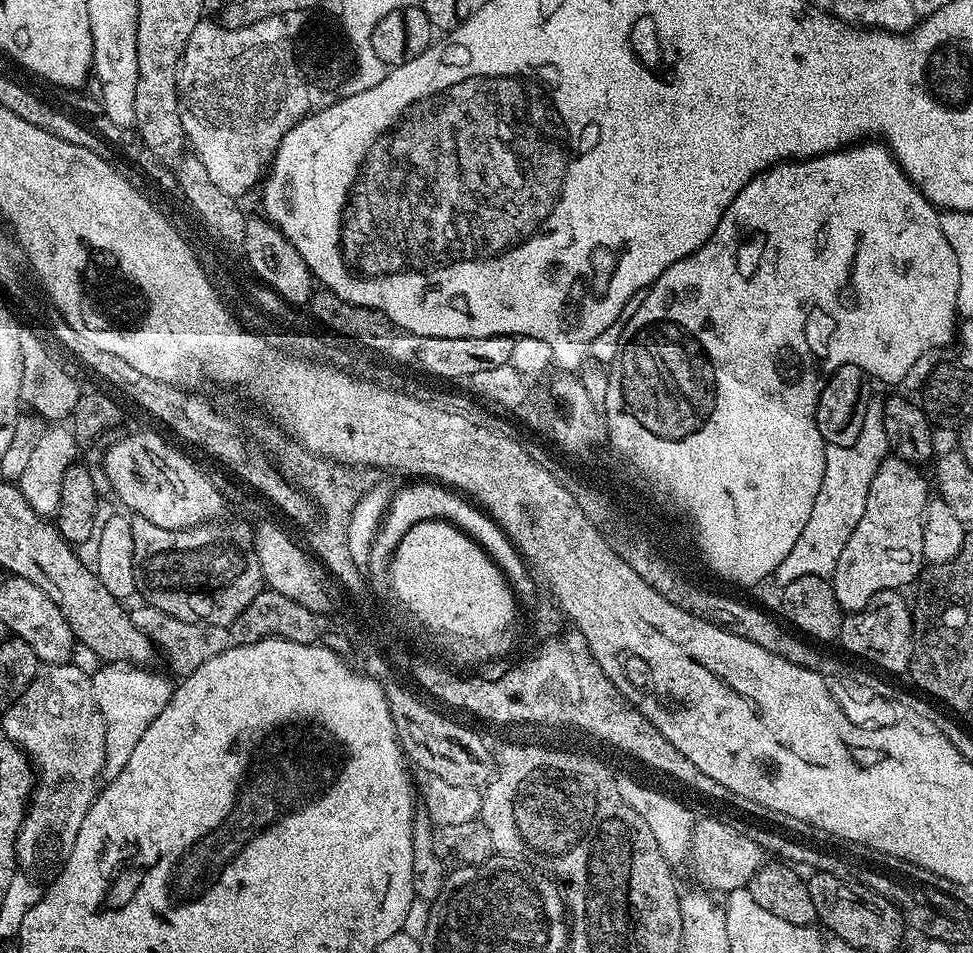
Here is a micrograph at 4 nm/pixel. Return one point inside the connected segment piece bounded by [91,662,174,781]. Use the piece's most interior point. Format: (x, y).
(129, 697)

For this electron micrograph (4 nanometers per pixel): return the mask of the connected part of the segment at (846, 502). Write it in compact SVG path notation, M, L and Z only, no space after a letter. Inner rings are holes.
M880 406L869 407L864 414L862 430L854 442L854 446L827 445L824 450L826 470L822 474L822 486L818 490L818 498L814 498L814 510L810 514L810 522L806 522L806 530L798 534L798 542L794 542L794 550L786 554L786 558L777 567L774 580L783 586L794 582L794 578L803 576L831 577L838 566L838 554L842 554L842 546L854 534L854 526L858 526L858 518L862 518L862 510L866 510L866 498L870 482L883 460L888 459L890 449L884 425L884 410Z

